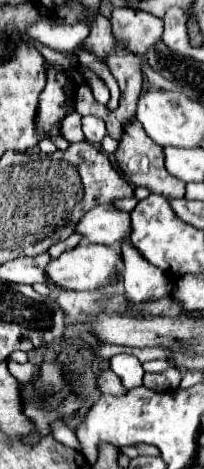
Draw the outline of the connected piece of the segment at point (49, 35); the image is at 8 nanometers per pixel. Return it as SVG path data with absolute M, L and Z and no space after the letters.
M48 18L48 20L36 22L30 30L30 36L34 36L44 46L48 46L56 52L68 54L72 58L72 48L76 48L88 36L88 26L86 24L62 26Z

